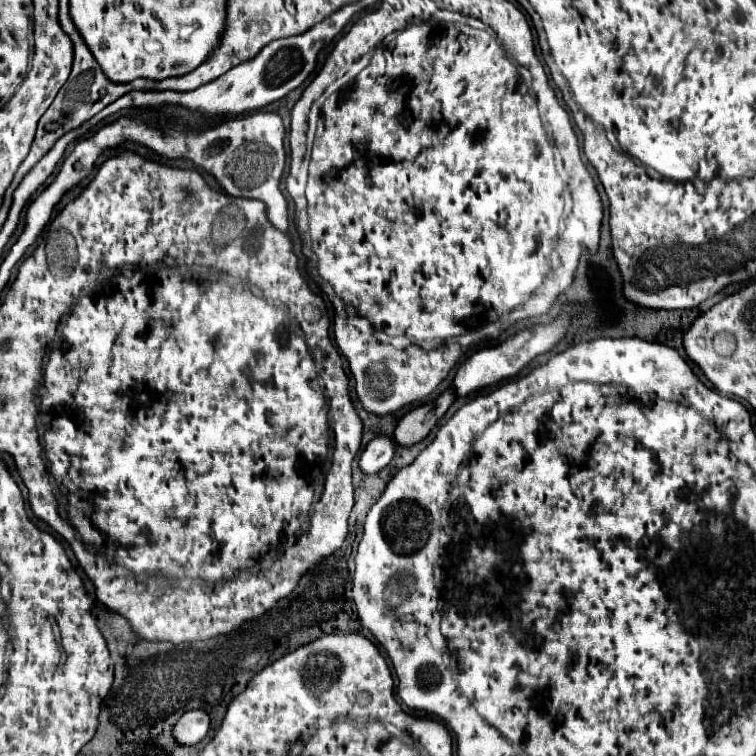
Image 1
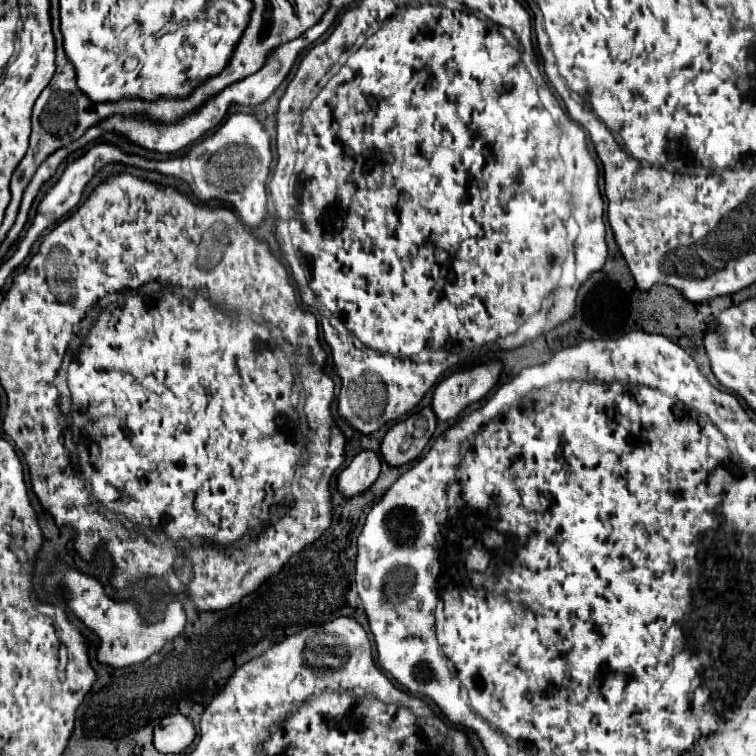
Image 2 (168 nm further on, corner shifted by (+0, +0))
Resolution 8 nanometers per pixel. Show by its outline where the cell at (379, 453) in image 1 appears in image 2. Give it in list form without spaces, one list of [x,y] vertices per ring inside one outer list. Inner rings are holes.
[[[360,452],[354,460],[338,474],[336,486],[344,498],[358,496],[366,492],[380,472],[380,458],[374,452]]]

